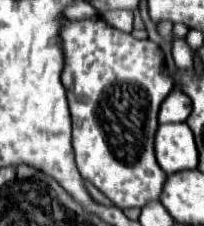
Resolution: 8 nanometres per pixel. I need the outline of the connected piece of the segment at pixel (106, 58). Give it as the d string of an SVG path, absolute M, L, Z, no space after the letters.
M100 16L86 20L62 18L60 32L64 52L62 84L72 114L72 146L78 172L120 210L134 206L142 208L150 200L158 200L166 182L166 172L156 164L154 134L158 128L160 104L174 88L174 82L166 72L164 52L156 42L138 40L132 34L120 32L108 26Z

